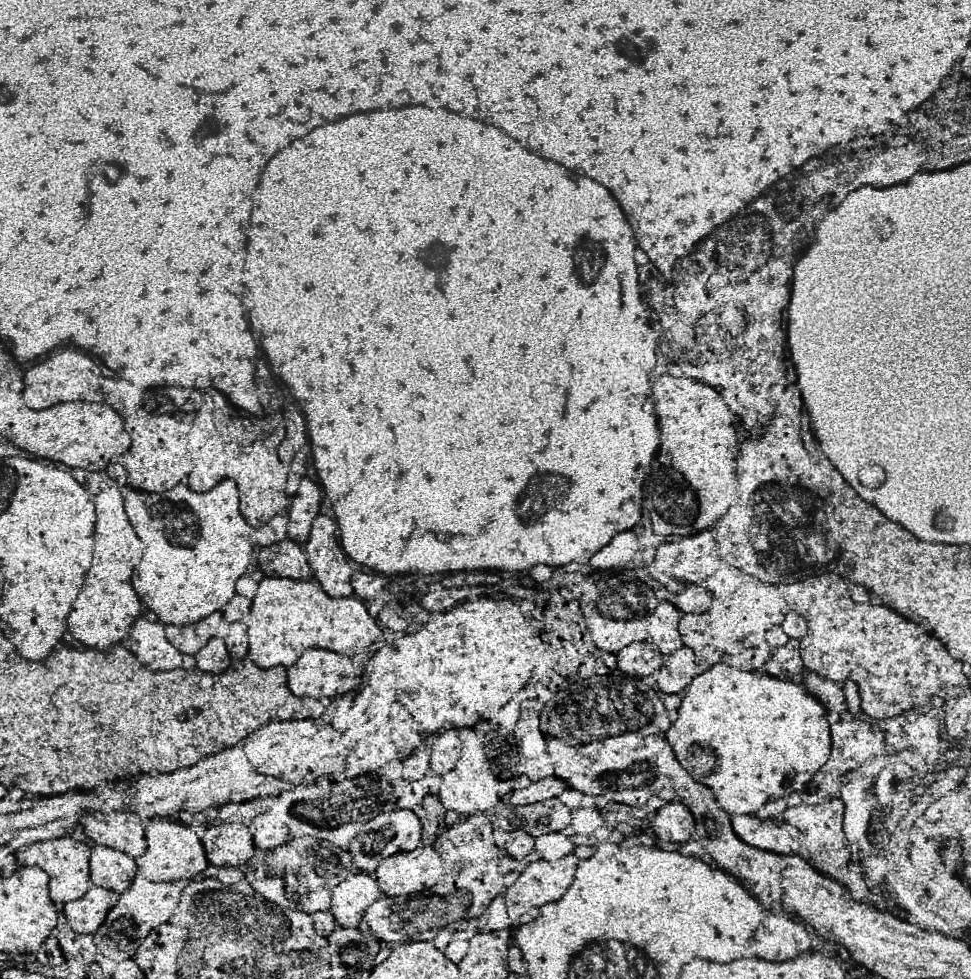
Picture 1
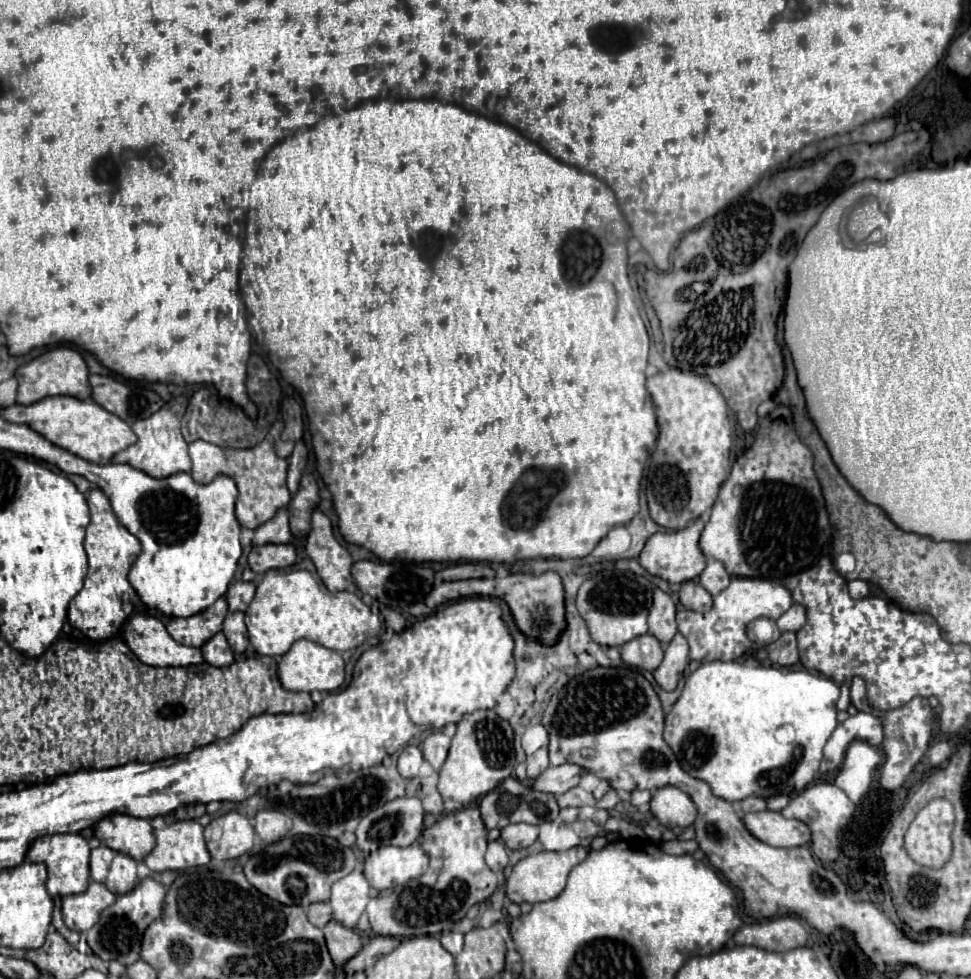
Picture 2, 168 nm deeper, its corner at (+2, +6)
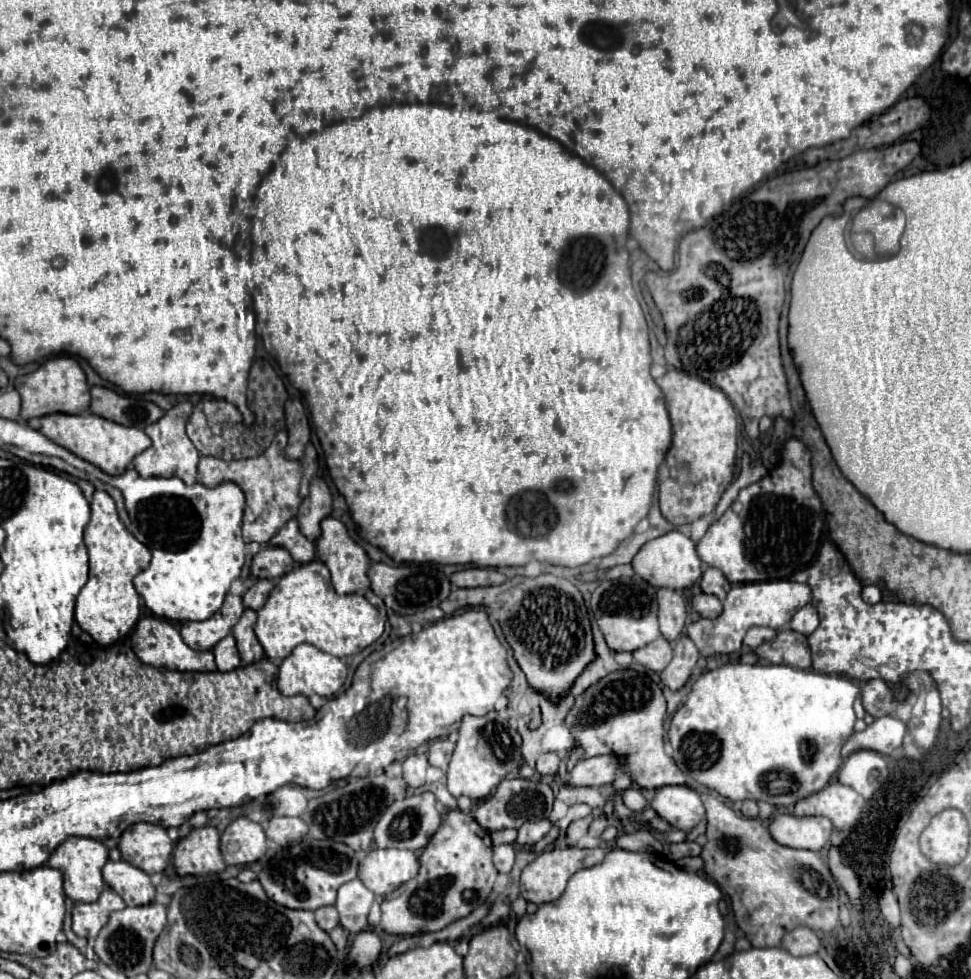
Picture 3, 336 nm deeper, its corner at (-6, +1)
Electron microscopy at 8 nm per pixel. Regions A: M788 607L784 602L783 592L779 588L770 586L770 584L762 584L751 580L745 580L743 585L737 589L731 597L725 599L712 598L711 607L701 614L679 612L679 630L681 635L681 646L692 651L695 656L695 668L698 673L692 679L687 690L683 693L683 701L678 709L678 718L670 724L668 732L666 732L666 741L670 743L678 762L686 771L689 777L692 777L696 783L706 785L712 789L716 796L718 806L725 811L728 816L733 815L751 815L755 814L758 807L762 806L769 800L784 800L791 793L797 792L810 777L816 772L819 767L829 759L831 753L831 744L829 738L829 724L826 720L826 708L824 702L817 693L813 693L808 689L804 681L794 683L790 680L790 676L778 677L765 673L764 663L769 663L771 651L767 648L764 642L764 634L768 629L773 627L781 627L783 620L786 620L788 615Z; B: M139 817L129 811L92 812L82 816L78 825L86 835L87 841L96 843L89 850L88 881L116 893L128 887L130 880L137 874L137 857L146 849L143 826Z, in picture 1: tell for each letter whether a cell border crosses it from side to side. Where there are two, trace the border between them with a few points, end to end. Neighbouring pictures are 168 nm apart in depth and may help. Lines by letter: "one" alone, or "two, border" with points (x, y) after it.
A: two, border (763, 669), (741, 670), (718, 662), (698, 672)
B: two, border (96, 845), (100, 844), (121, 850), (134, 860)

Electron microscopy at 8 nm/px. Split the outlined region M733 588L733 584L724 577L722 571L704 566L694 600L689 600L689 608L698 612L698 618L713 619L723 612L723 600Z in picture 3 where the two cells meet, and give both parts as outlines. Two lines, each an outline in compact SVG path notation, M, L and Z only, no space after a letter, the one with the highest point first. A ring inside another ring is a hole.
M704 566L701 581L699 581L697 586L698 592L713 594L720 601L723 601L731 588L733 588L733 584L724 577L722 571Z
M696 591L696 596L694 596L694 600L689 600L689 608L692 610L696 610L698 612L698 618L708 618L713 619L719 616L721 612L723 612L723 601L720 601L713 594L705 594Z

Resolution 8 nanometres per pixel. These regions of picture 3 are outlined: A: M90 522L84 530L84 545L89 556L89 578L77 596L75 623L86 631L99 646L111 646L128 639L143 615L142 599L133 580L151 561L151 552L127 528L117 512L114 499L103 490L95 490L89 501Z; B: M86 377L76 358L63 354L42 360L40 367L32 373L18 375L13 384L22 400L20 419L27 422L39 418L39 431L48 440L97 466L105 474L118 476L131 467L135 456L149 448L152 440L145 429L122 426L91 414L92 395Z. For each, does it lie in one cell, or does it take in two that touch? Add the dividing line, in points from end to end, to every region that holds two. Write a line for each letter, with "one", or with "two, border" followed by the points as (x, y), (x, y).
A: one
B: two, border (88, 411), (76, 414), (59, 412), (39, 418)

